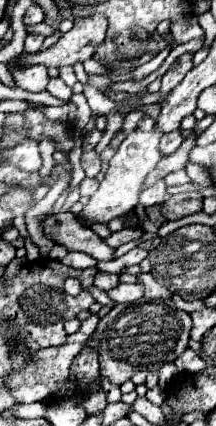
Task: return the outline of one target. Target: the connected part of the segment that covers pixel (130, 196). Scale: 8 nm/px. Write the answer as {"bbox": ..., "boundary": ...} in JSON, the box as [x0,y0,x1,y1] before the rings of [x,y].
{"bbox":[80,130,164,224],"boundary":[[[134,130],[124,138],[124,142],[118,146],[114,158],[110,160],[110,168],[108,168],[104,180],[100,182],[100,188],[96,190],[96,194],[90,198],[90,202],[80,212],[80,216],[88,224],[94,224],[94,222],[104,222],[106,224],[112,218],[118,218],[118,216],[136,208],[142,182],[146,180],[148,172],[152,172],[162,158],[162,154],[158,150],[158,144],[160,144],[162,136],[164,134],[160,130],[150,130],[150,132]]]}

